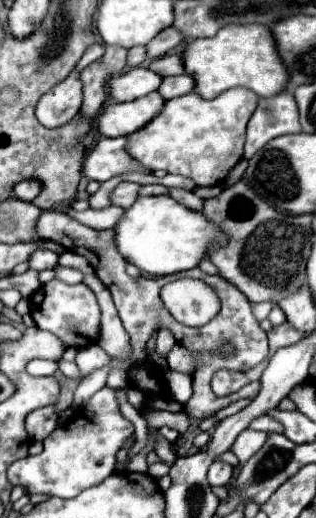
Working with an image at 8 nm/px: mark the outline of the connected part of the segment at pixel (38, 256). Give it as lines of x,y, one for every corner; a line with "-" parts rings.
35,251
29,259
29,265
35,271
45,271
45,269
57,267
57,261
59,261
59,255
53,251

